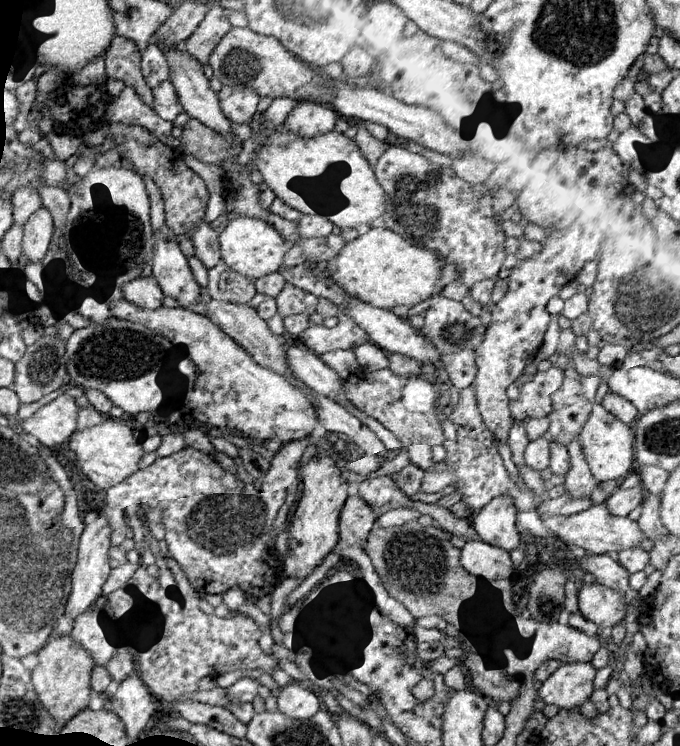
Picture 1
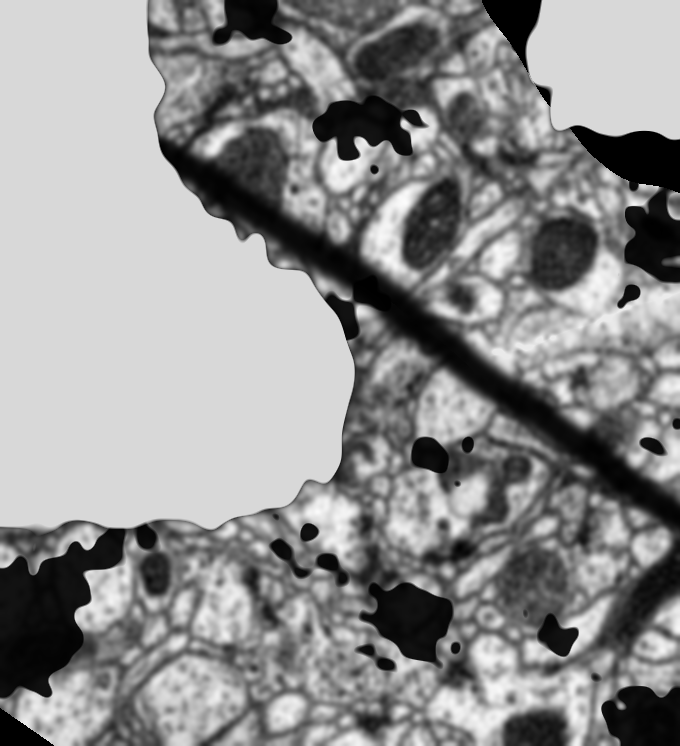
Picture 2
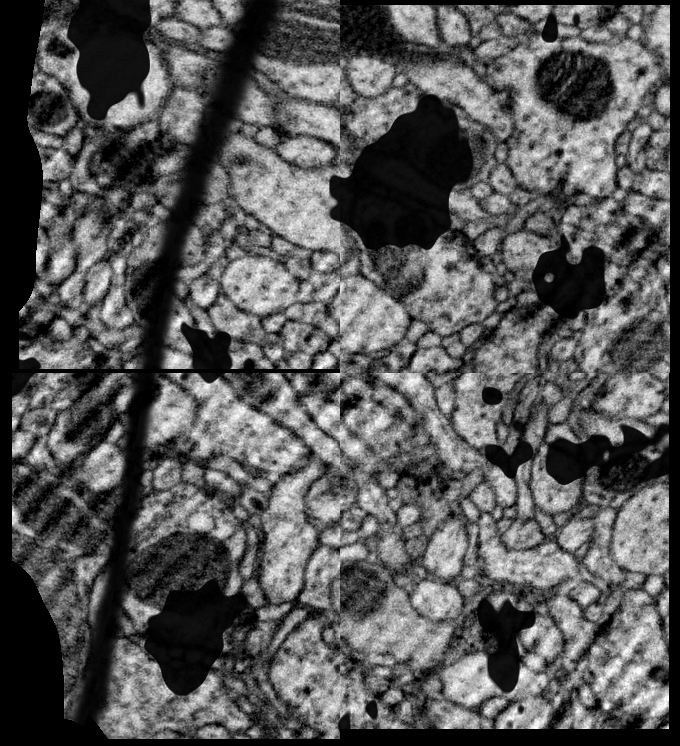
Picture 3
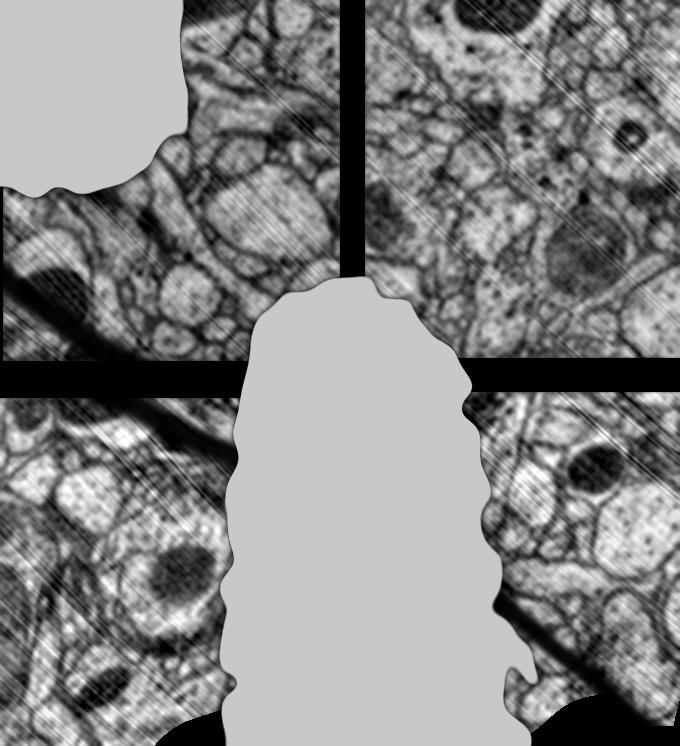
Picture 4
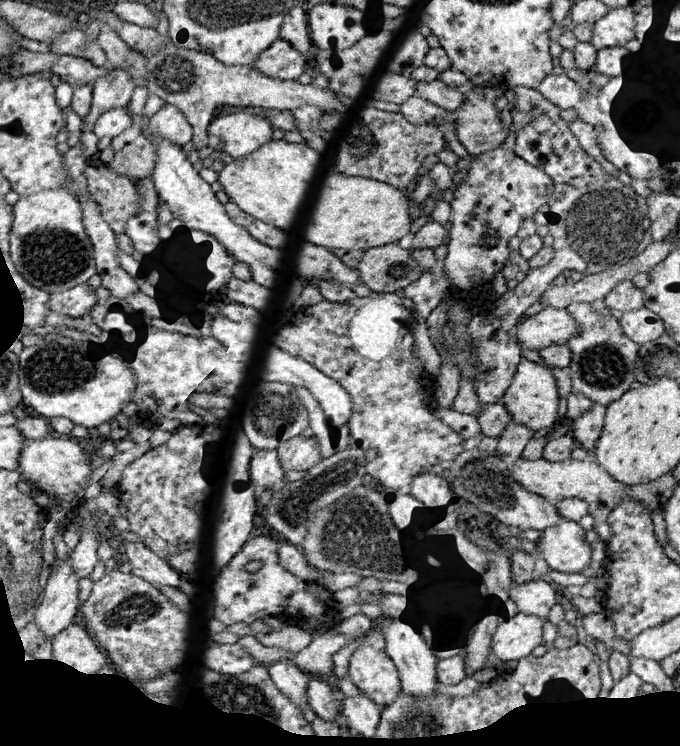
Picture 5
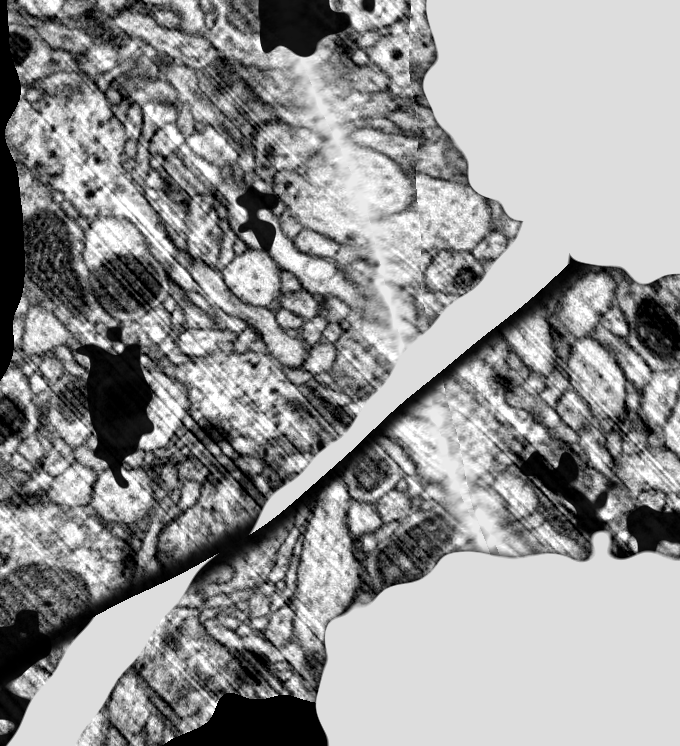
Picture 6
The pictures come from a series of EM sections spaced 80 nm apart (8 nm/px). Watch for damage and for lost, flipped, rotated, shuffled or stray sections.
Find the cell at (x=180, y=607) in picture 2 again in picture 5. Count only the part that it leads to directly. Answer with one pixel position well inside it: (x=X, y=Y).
(x=555, y=327)

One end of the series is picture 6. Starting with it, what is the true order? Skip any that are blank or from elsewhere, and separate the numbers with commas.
6, 5, 4, 1, 3, 2

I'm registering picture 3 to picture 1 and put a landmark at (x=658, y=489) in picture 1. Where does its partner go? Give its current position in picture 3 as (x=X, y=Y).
(x=606, y=525)

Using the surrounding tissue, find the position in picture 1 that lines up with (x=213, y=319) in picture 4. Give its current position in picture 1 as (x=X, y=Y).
(x=269, y=274)

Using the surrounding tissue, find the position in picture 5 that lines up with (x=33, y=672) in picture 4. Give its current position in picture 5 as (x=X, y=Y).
(x=50, y=592)

